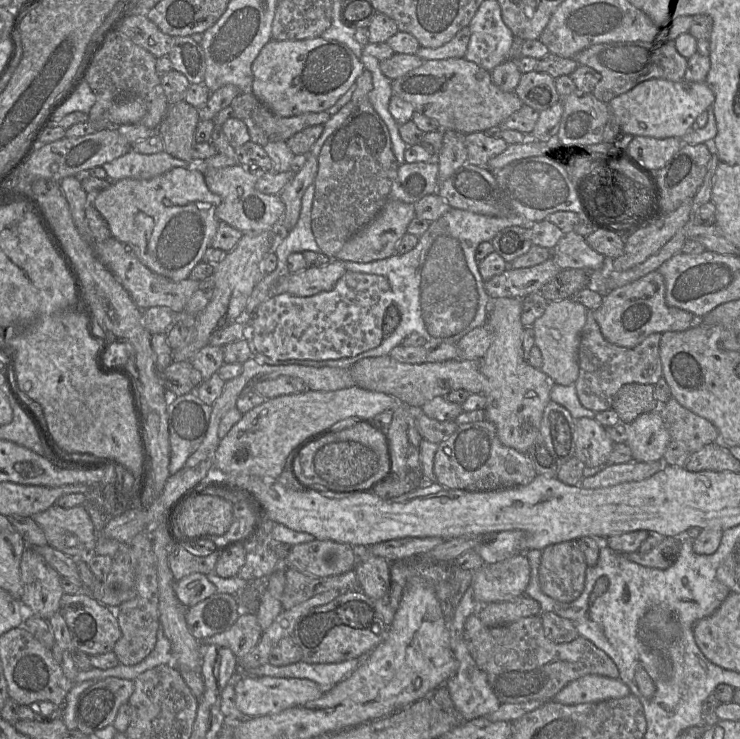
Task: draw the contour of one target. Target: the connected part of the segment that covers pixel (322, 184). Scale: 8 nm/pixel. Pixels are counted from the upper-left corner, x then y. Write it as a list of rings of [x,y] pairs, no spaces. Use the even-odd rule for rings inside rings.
[[[364,70],[355,82],[350,100],[352,112],[327,138],[317,157],[311,229],[320,251],[332,260],[337,260],[335,255],[343,245],[384,208],[400,165],[393,154],[387,126],[369,102],[372,89],[372,74]]]

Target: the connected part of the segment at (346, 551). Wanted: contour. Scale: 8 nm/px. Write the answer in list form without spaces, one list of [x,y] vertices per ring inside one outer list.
[[[314,539],[292,546],[282,564],[311,576],[337,576],[354,569],[356,548],[346,543]]]

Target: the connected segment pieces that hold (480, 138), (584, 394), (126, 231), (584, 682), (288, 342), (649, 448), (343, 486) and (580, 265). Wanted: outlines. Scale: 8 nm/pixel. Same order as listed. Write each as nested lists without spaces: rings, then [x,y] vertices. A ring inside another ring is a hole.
[[[483,132],[464,135],[464,144],[467,149],[467,163],[479,167],[486,167],[490,159],[508,147],[502,138],[494,138]]]
[[[588,310],[578,349],[579,376],[575,382],[581,404],[595,413],[612,409],[616,392],[631,383],[652,384],[663,376],[659,354],[662,333],[648,335],[640,344],[626,348],[608,342],[595,320],[592,310]]]
[[[175,167],[149,180],[126,178],[112,182],[111,186],[108,189],[103,190],[99,194],[97,194],[97,196],[92,198],[92,204],[107,222],[112,237],[128,247],[137,256],[137,258],[151,271],[176,282],[189,278],[192,269],[202,261],[202,257],[205,251],[210,247],[210,243],[215,236],[218,228],[219,220],[216,218],[215,211],[220,203],[220,197],[209,190],[202,172],[195,169],[188,169],[183,167]]]
[[[590,674],[567,684],[551,701],[564,705],[595,703],[629,695],[630,689],[619,679]]]
[[[346,271],[345,274],[337,281],[335,286],[329,291],[322,291],[312,296],[294,296],[288,293],[273,295],[259,304],[251,317],[251,322],[247,324],[247,337],[251,345],[261,354],[273,360],[288,360],[288,359],[310,359],[310,360],[330,360],[352,357],[367,350],[379,346],[385,338],[383,334],[383,319],[387,308],[393,304],[393,293],[388,280],[376,274],[364,274]]]
[[[658,409],[641,414],[627,425],[626,444],[631,448],[633,460],[636,462],[655,462],[664,458],[666,448],[671,441],[671,435]]]
[[[356,420],[350,427],[334,431],[302,449],[294,461],[294,473],[305,487],[325,487],[334,492],[368,489],[391,473],[387,439],[370,421]]]
[[[573,230],[566,231],[557,245],[551,250],[551,257],[562,269],[582,269],[589,272],[603,269],[608,260],[593,250],[585,240]]]

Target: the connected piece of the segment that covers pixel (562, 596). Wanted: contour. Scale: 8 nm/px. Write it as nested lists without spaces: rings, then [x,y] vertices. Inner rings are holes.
[[[575,541],[561,542],[541,551],[538,570],[542,592],[559,602],[572,602],[582,593],[588,565]]]

